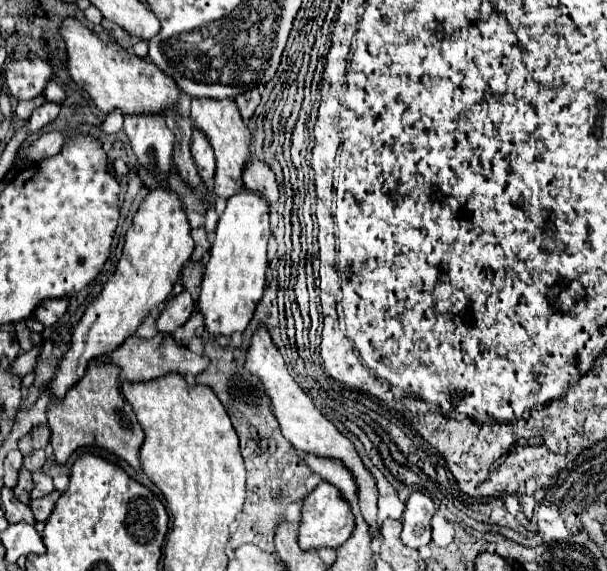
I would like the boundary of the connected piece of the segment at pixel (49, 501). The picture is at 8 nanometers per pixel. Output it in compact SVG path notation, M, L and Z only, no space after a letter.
M53 491L53 493L45 495L45 497L39 497L39 499L31 501L31 511L33 511L33 515L35 515L37 521L47 521L47 517L51 515L51 511L53 511L59 495L61 495L59 491Z

